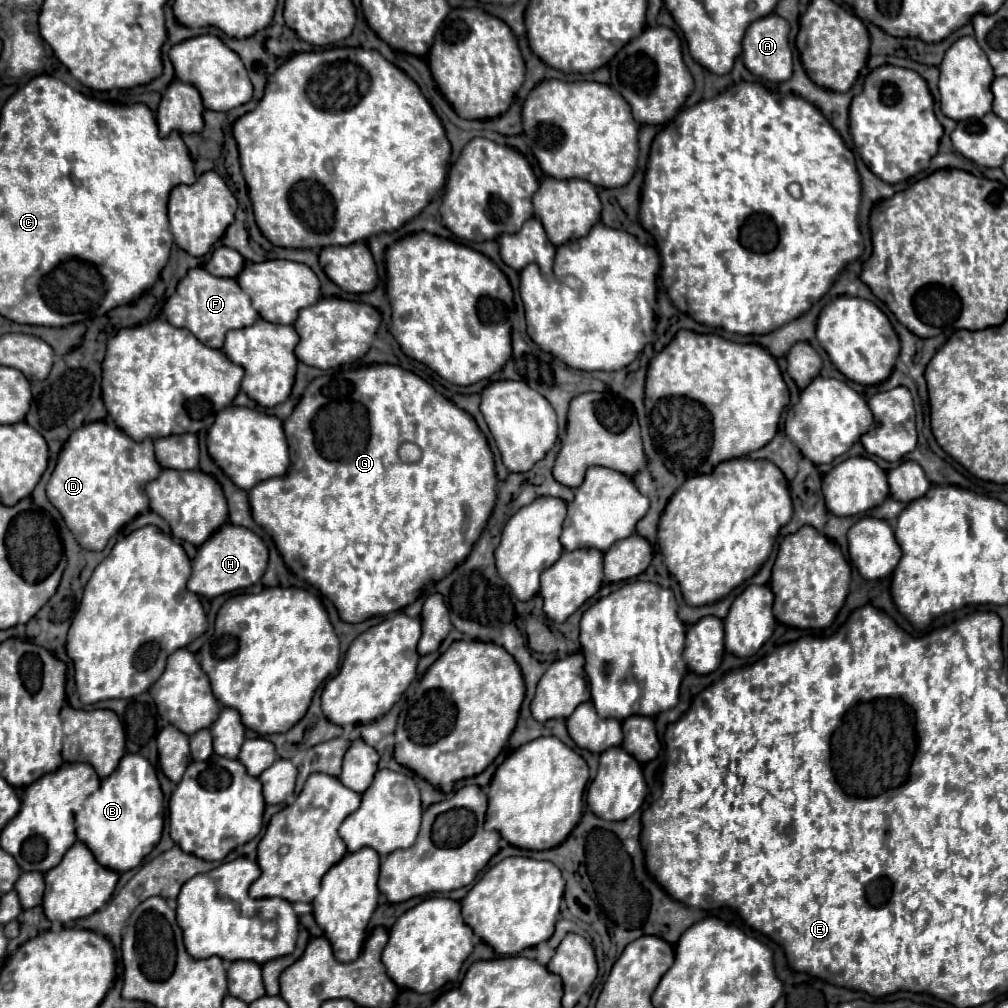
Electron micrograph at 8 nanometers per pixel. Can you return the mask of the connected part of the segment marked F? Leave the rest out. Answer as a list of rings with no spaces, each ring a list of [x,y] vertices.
[[[194,267],[186,273],[184,279],[180,279],[174,295],[164,303],[164,317],[174,327],[186,327],[188,331],[192,331],[192,335],[196,335],[200,343],[220,349],[226,331],[248,327],[248,323],[254,323],[258,319],[258,313],[236,279],[214,277],[204,267]]]

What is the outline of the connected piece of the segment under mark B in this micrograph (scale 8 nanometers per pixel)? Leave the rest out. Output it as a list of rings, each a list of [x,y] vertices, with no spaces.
[[[126,753],[116,771],[104,777],[98,791],[76,811],[76,837],[88,845],[100,865],[120,873],[140,865],[160,841],[162,827],[164,795],[154,767],[138,753]]]

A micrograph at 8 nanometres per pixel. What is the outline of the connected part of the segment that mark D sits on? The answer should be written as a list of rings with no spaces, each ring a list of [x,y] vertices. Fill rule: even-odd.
[[[92,421],[84,423],[80,429],[76,429],[70,437],[68,443],[64,443],[58,463],[52,471],[52,477],[46,485],[46,493],[50,503],[62,513],[68,529],[76,537],[76,541],[92,551],[102,551],[112,535],[116,535],[128,521],[132,521],[136,515],[148,511],[148,497],[146,497],[146,483],[156,479],[156,475],[162,471],[160,463],[156,461],[154,455],[154,445],[152,439],[144,441],[134,441],[132,437],[124,435],[112,421]]]

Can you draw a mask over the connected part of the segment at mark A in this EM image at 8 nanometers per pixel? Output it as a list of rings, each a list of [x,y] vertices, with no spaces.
[[[770,13],[750,23],[744,39],[742,39],[742,59],[750,73],[758,77],[766,77],[770,81],[786,81],[792,75],[792,51],[788,45],[790,25],[784,17]]]

